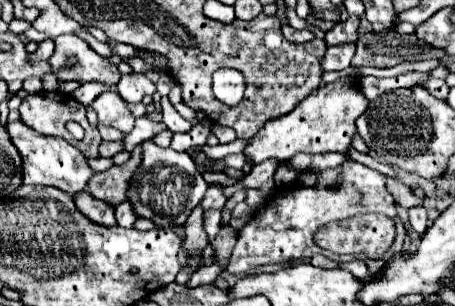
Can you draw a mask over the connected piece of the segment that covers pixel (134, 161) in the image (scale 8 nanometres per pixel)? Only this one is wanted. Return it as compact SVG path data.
M136 145L130 159L124 165L114 165L102 173L96 173L88 181L88 191L110 205L118 205L126 201L126 191L130 187L130 181L136 173L136 169L142 163L142 145Z

